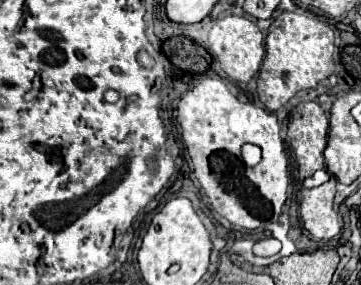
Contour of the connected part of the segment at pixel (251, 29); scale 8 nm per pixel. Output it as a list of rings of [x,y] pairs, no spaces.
[[[225,16],[215,22],[215,26],[209,32],[211,50],[217,56],[223,72],[233,82],[249,82],[261,68],[265,46],[263,46],[263,34],[257,28],[257,24],[243,16]]]

